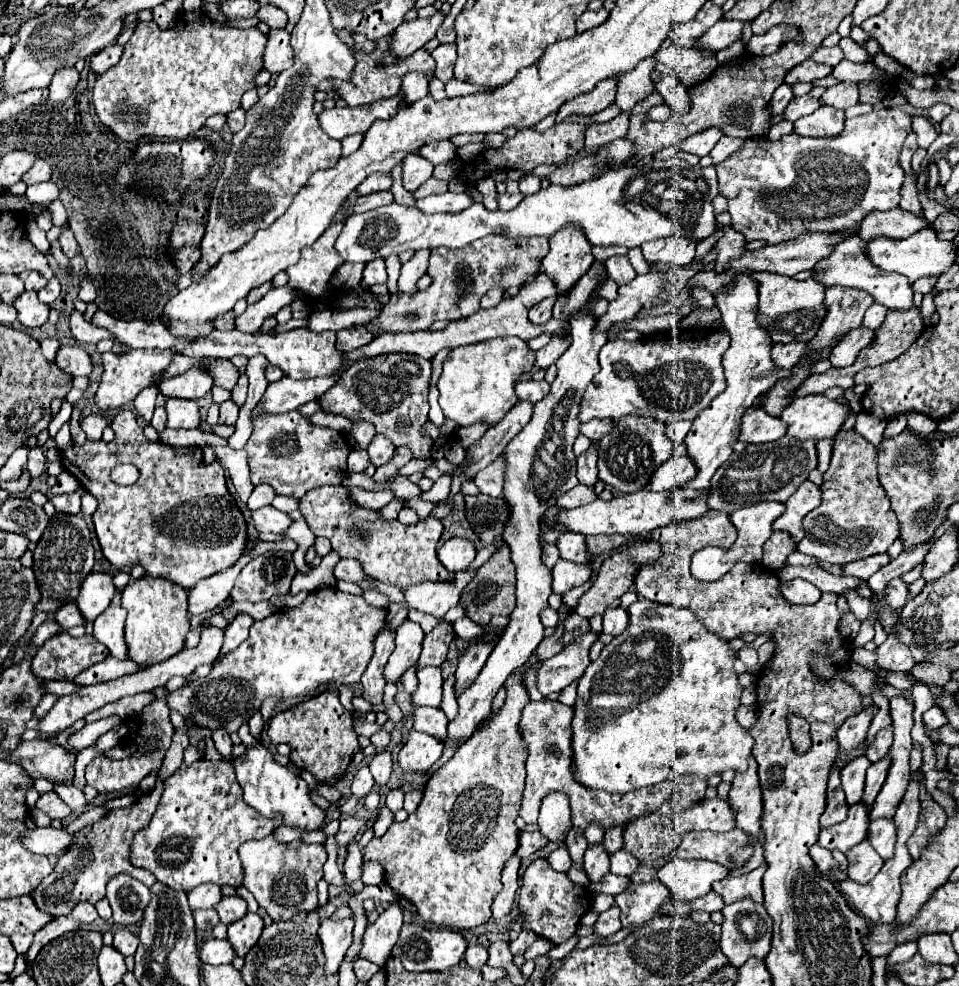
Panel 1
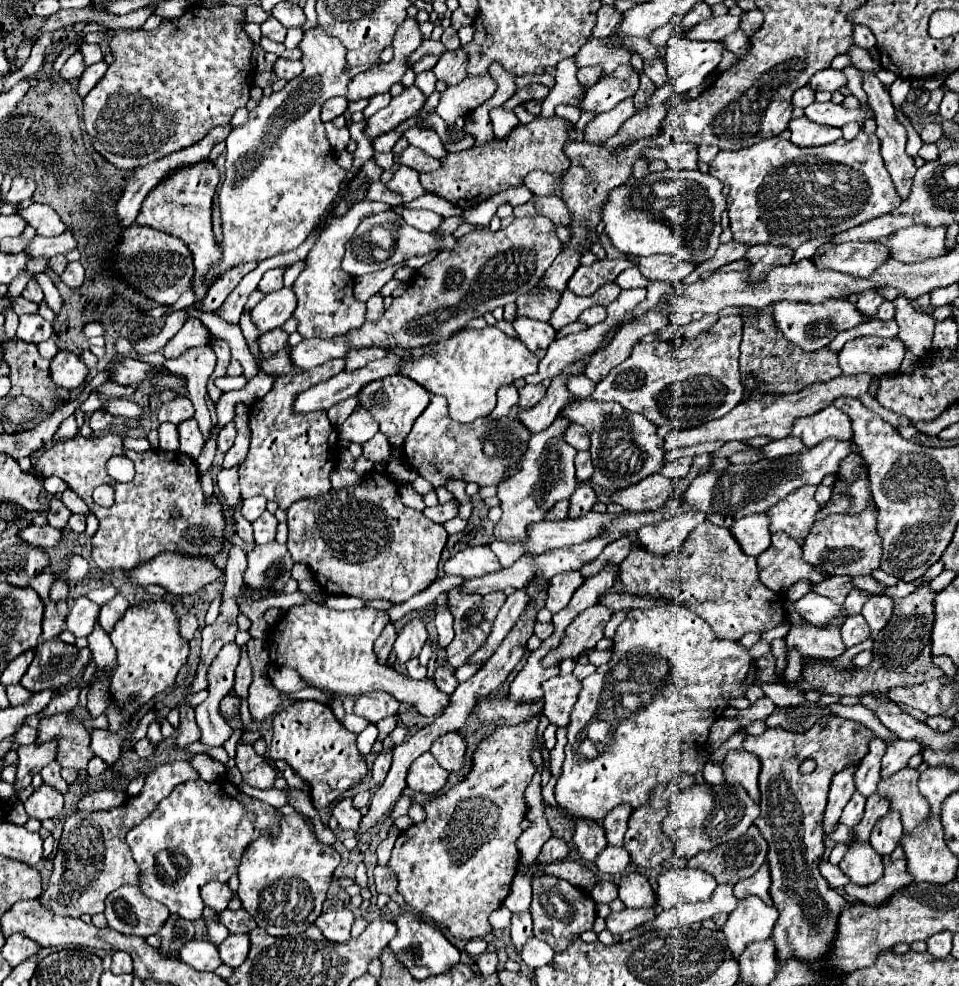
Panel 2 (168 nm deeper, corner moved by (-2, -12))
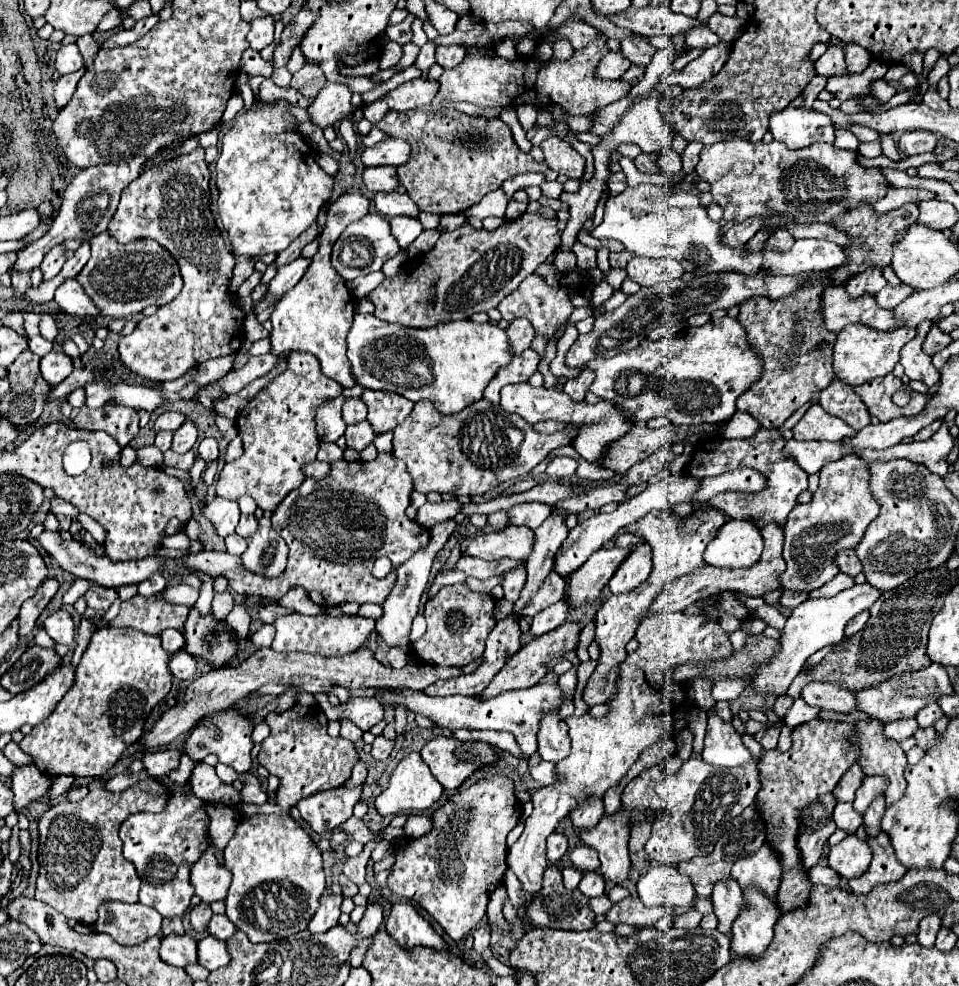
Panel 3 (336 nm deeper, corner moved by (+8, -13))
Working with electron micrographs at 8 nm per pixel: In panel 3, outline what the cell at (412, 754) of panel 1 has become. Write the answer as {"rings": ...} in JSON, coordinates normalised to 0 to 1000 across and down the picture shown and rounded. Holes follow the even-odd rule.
{"rings":[[[426,764],[412,778],[406,798],[391,810],[391,818],[397,827],[414,827],[429,820],[441,823],[452,818],[460,806],[462,800],[439,766]]]}

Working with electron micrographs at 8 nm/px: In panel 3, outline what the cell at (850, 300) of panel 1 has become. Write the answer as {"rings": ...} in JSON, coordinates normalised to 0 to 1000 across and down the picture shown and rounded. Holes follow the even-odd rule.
{"rings":[[[906,271],[906,273],[902,273],[900,277],[892,279],[889,285],[885,285],[885,289],[881,289],[881,293],[883,293],[883,297],[885,297],[887,301],[896,301],[896,299],[900,299],[900,297],[912,299],[912,297],[919,295],[923,289],[925,289],[925,285],[923,285],[923,281],[921,281],[921,275],[919,275],[917,271]]]}

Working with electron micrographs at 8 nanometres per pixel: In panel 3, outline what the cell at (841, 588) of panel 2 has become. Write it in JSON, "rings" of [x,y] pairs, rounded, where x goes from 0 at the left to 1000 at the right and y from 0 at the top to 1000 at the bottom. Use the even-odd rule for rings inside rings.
{"rings":[[[816,599],[812,605],[812,614],[814,616],[823,616],[829,618],[831,614],[835,614],[842,608],[842,601],[827,601],[827,599]]]}

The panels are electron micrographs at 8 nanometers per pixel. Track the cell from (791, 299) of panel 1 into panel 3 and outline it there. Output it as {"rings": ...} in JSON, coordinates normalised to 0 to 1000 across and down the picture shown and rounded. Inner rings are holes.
{"rings":[[[862,293],[856,305],[856,317],[860,322],[860,330],[864,336],[875,338],[879,332],[889,328],[900,328],[919,336],[929,336],[940,330],[937,324],[931,322],[931,313],[919,313],[912,305],[912,299],[906,301],[885,301],[881,293]]]}

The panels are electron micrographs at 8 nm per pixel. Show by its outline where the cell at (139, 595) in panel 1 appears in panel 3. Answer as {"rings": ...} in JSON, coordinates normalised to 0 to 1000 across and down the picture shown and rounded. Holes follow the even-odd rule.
{"rings":[[[103,638],[99,640],[84,672],[80,674],[78,697],[66,707],[53,727],[36,735],[30,745],[20,754],[22,762],[34,768],[34,774],[49,788],[76,786],[76,788],[107,788],[124,770],[124,766],[149,745],[151,731],[160,717],[178,701],[180,687],[176,683],[176,662],[168,656],[168,648],[147,642],[145,638]]]}

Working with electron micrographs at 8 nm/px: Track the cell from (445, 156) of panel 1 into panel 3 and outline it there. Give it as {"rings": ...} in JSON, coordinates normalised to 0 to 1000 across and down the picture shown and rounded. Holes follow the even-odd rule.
{"rings":[[[404,139],[395,143],[393,147],[381,151],[376,157],[376,163],[381,169],[391,169],[391,167],[412,167],[414,169],[426,163],[426,155],[429,155],[426,145]],[[408,163],[420,163],[420,165],[408,165]]]}

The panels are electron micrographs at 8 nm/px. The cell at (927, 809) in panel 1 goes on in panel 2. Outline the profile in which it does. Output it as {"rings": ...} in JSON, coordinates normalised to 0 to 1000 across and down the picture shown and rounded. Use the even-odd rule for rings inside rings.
{"rings":[[[942,779],[927,791],[919,791],[914,799],[917,807],[927,811],[927,822],[940,826],[944,846],[950,846],[952,840],[967,832],[971,824],[967,811],[960,807],[956,799],[956,791],[958,791],[956,781]]]}

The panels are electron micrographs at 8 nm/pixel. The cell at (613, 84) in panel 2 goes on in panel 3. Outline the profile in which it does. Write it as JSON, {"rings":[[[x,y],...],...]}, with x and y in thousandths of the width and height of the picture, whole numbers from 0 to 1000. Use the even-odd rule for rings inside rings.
{"rings":[[[635,52],[623,66],[625,80],[643,80],[658,68],[658,62],[648,52]]]}

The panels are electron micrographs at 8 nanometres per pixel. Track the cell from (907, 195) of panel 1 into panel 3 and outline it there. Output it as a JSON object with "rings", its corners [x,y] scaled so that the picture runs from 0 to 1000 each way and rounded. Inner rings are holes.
{"rings":[[[867,40],[862,52],[852,60],[850,70],[854,76],[883,76],[881,74],[881,54],[879,54],[877,44]]]}

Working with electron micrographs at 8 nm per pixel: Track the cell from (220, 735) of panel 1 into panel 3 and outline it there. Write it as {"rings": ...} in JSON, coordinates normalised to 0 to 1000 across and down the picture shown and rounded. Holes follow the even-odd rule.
{"rings":[[[185,660],[182,664],[178,664],[176,683],[180,687],[185,687],[187,691],[201,691],[203,681],[205,681],[205,668],[201,668],[197,662]]]}

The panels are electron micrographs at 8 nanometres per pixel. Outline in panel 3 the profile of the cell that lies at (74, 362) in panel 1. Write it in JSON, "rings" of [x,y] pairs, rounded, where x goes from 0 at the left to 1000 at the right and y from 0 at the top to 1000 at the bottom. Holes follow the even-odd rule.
{"rings":[[[53,356],[43,362],[43,380],[51,390],[59,390],[76,376],[74,364],[66,356]]]}

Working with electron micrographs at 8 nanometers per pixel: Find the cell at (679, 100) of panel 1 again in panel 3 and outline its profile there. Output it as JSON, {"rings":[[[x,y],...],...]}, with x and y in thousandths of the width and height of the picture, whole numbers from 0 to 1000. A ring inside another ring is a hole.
{"rings":[[[662,33],[648,42],[648,52],[660,66],[677,66],[681,60],[683,48],[677,44],[677,40],[673,35]]]}

